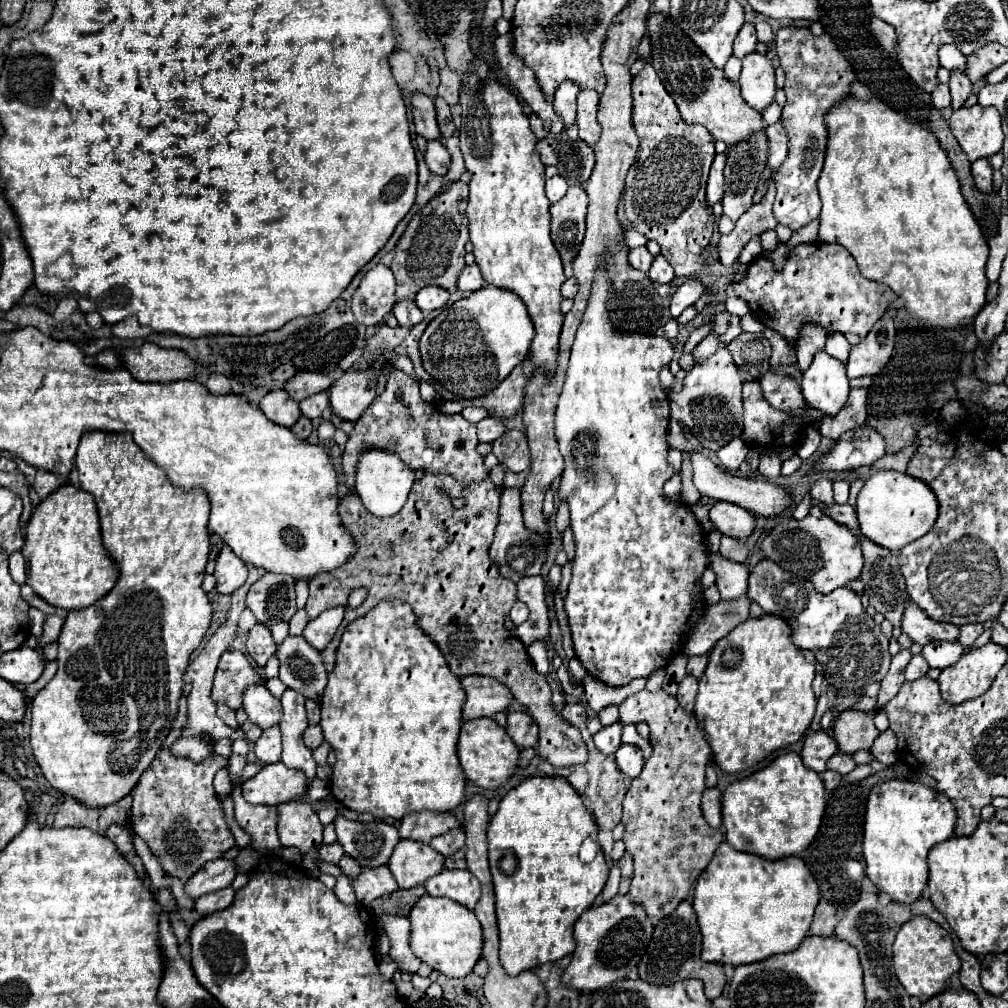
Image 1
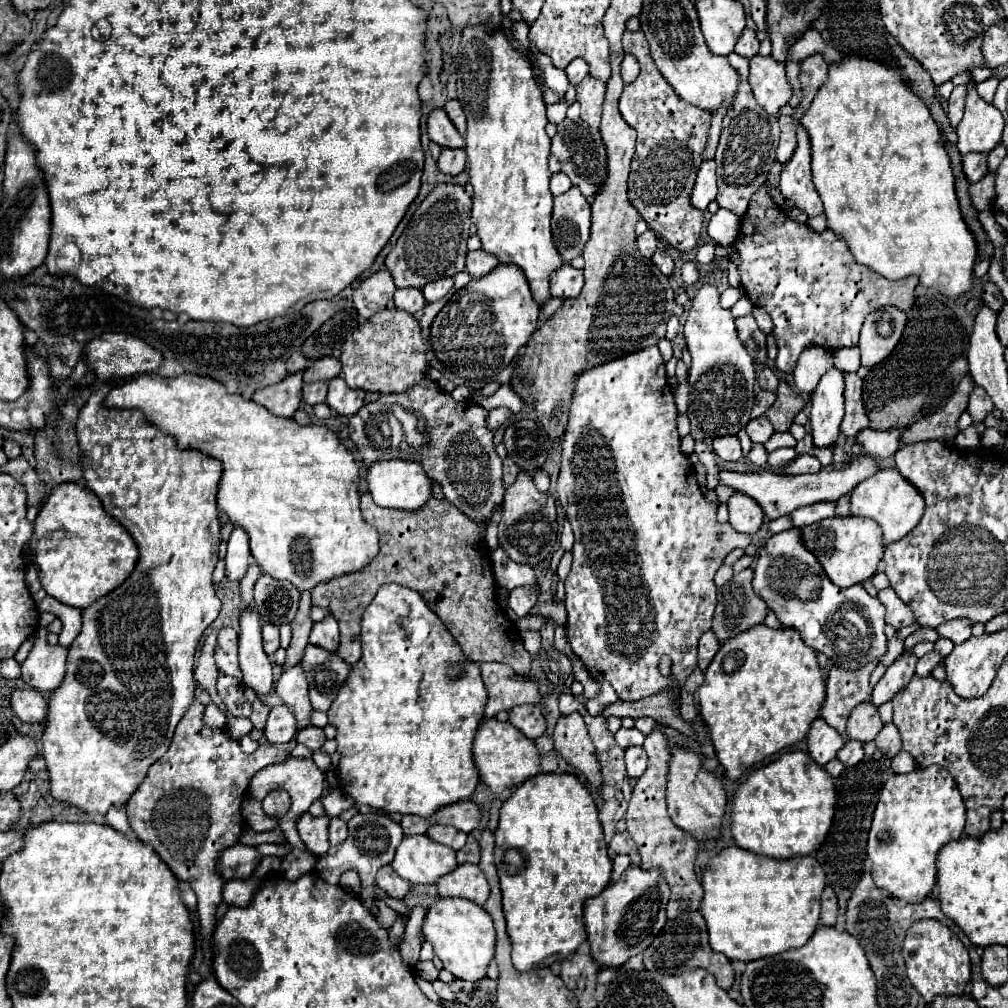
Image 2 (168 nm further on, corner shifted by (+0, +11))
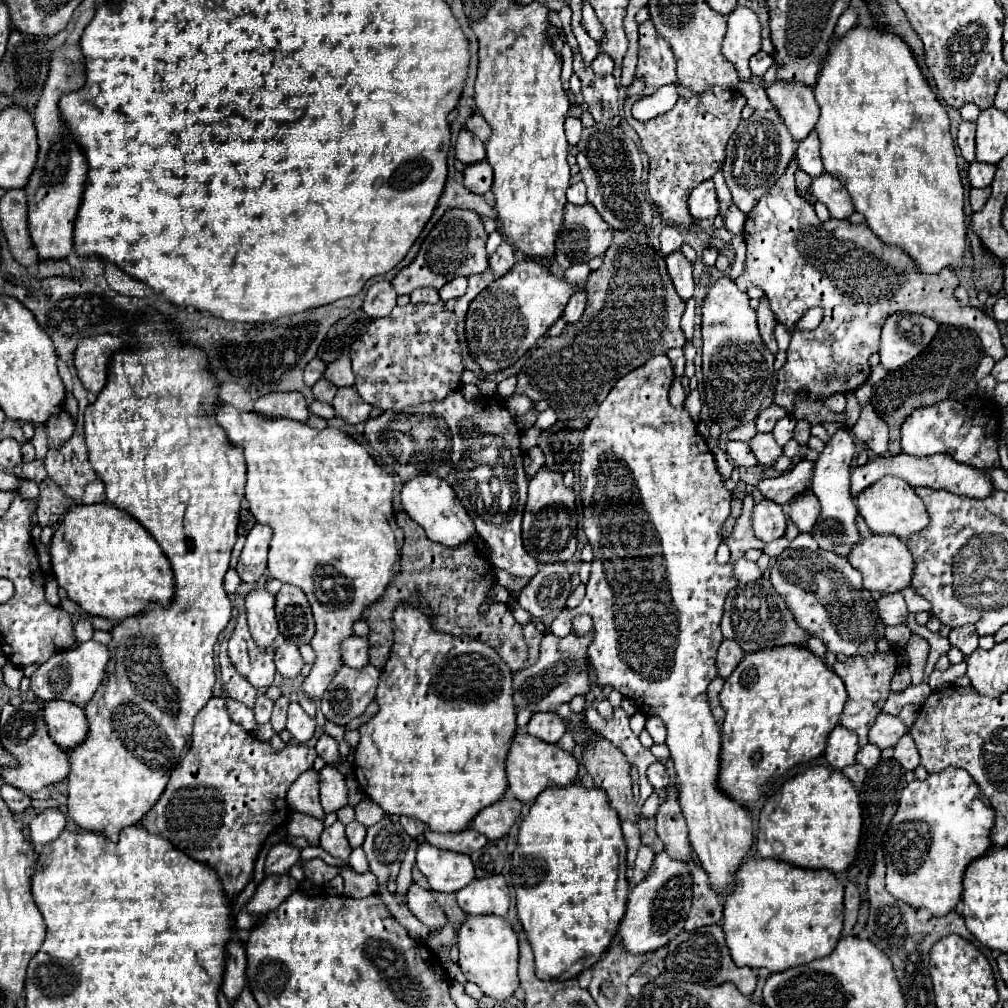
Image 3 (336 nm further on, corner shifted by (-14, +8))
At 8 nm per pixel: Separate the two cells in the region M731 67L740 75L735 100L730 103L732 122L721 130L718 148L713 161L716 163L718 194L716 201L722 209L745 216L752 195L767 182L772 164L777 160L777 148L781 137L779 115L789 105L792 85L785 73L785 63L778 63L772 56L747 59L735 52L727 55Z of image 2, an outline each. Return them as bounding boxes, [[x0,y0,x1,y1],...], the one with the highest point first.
[[713,52,781,217],[749,54,793,118]]

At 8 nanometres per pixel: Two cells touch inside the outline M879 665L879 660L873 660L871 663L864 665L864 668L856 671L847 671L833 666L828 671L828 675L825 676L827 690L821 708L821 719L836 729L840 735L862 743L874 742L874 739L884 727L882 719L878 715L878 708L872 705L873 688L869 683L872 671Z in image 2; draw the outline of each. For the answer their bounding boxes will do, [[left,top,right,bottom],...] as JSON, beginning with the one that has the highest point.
[[821,660,879,736],[847,702,884,743]]

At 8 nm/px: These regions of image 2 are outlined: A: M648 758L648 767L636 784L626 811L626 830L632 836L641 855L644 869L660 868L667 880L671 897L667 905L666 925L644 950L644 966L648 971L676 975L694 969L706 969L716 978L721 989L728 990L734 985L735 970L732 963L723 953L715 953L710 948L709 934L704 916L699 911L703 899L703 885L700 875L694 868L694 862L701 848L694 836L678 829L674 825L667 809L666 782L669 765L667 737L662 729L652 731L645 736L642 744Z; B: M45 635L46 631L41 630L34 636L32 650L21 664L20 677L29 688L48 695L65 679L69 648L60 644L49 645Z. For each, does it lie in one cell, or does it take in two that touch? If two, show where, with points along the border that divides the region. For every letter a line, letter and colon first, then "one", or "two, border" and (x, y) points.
A: two, border (698, 910), (684, 911), (668, 920)
B: one

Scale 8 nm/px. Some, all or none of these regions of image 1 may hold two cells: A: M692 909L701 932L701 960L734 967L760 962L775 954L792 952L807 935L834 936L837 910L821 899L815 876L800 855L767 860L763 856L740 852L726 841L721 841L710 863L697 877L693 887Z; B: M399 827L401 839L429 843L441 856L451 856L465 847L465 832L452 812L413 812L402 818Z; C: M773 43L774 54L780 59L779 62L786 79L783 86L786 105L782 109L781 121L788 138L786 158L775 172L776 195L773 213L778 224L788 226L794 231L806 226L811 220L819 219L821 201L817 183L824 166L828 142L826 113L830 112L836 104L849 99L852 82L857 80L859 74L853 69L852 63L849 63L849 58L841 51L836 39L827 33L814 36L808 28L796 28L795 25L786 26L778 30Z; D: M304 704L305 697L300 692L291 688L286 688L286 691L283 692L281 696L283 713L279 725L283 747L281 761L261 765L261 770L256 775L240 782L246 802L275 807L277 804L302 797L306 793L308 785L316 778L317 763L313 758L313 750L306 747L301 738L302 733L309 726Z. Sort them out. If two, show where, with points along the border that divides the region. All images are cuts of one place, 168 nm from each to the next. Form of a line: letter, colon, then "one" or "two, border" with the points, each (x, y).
A: two, border (821, 899), (815, 905), (808, 929), (809, 934)
B: two, border (460, 827), (456, 826), (448, 831), (443, 831), (436, 835), (429, 843)
C: one
D: two, border (280, 761), (287, 767), (298, 769), (305, 776), (307, 786)

